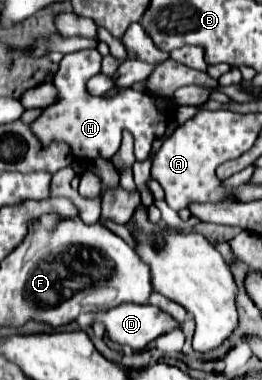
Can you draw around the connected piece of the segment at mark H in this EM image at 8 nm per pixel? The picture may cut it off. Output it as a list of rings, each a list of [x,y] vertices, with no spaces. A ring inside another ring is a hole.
[[[80,50],[66,54],[54,76],[54,86],[58,98],[54,104],[46,106],[42,114],[30,124],[38,140],[48,146],[52,142],[64,142],[70,146],[74,160],[80,166],[94,164],[92,160],[106,158],[110,160],[122,142],[122,132],[128,130],[134,136],[134,154],[142,162],[152,150],[152,142],[162,138],[168,126],[168,108],[158,106],[158,98],[134,88],[116,88],[116,96],[92,96],[86,90],[86,84],[92,76],[100,74],[102,56],[98,50]],[[110,106],[110,108],[108,108]]]

